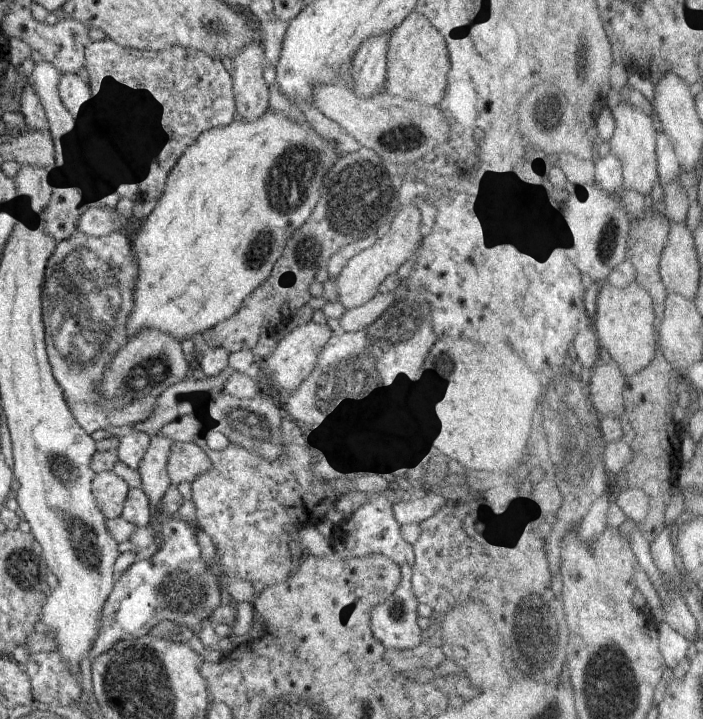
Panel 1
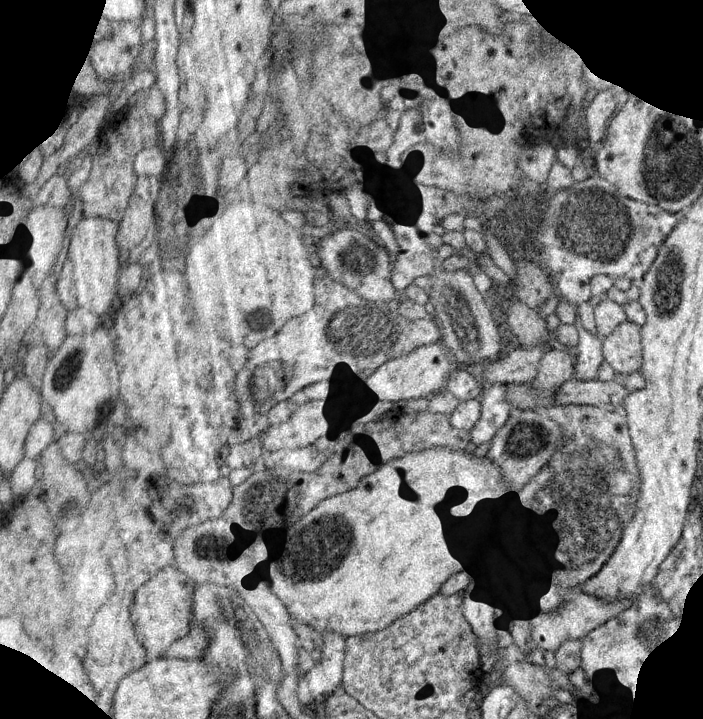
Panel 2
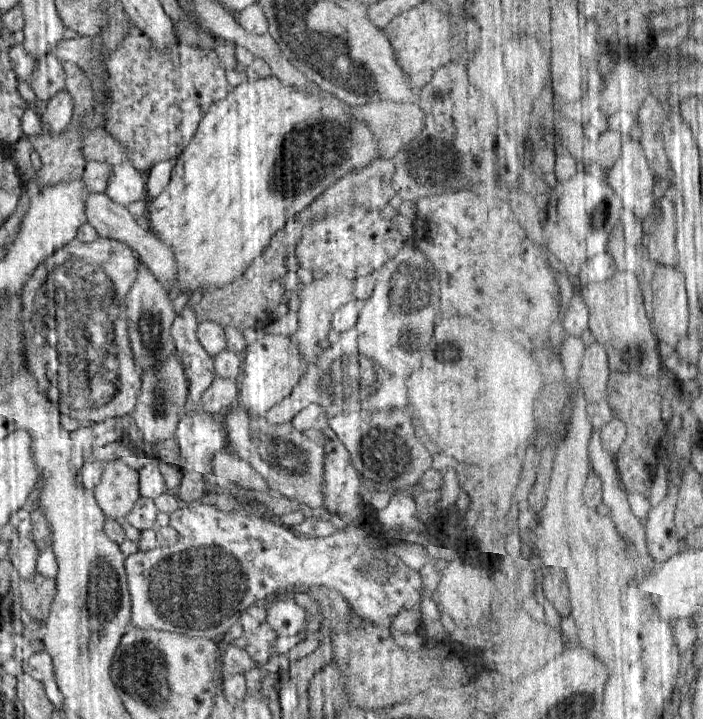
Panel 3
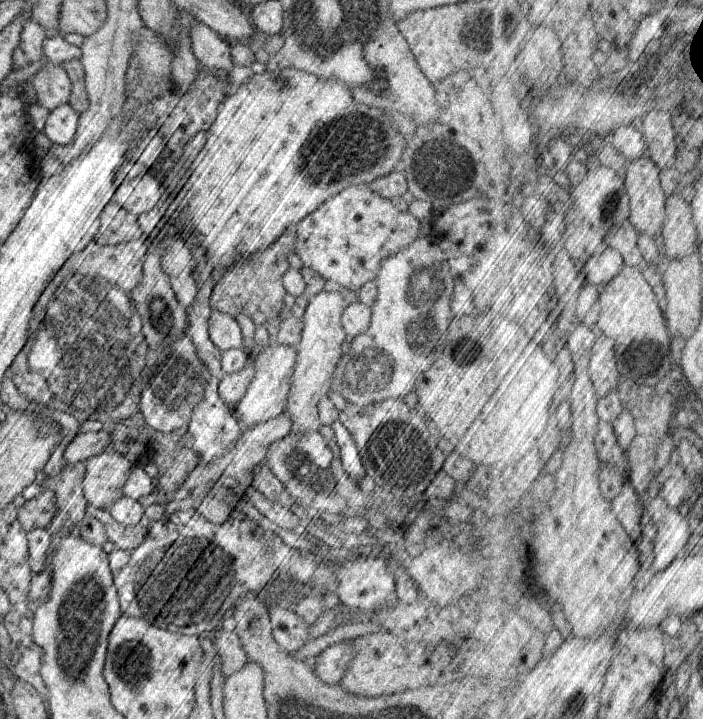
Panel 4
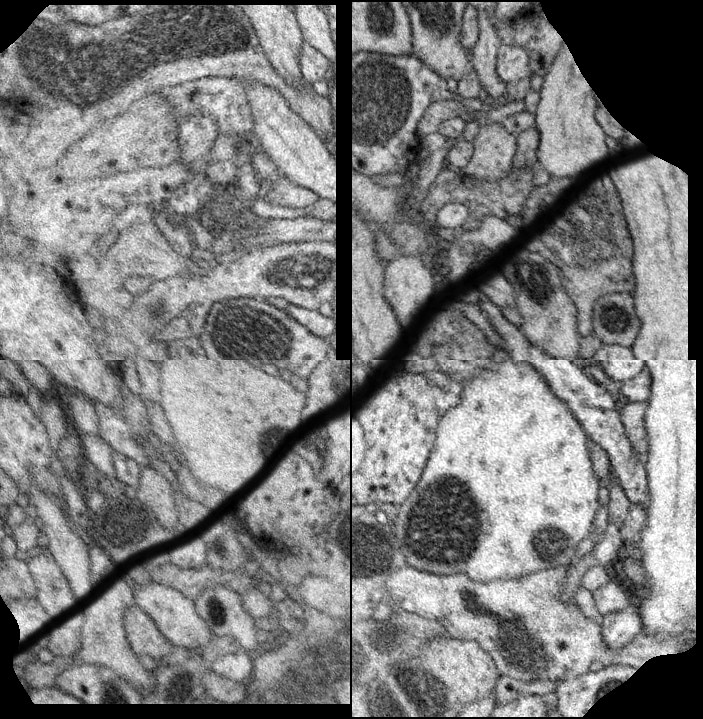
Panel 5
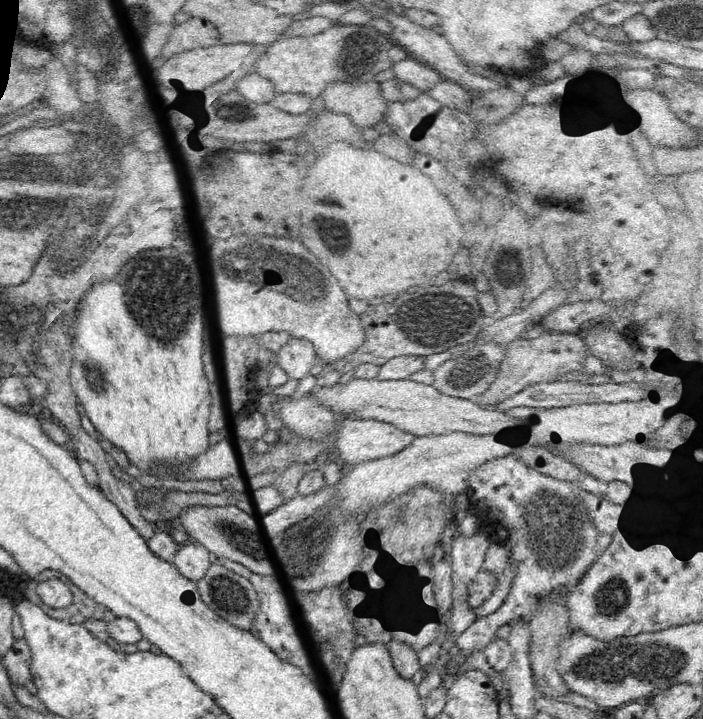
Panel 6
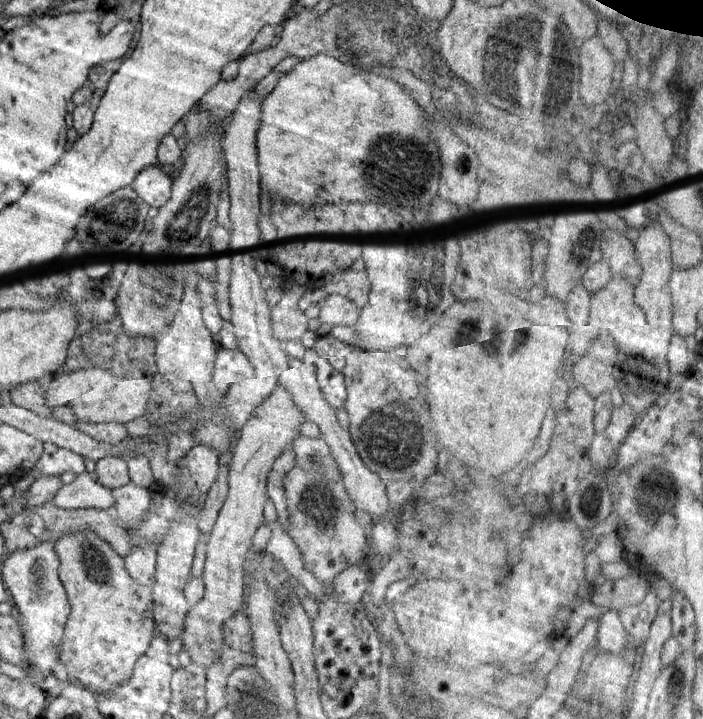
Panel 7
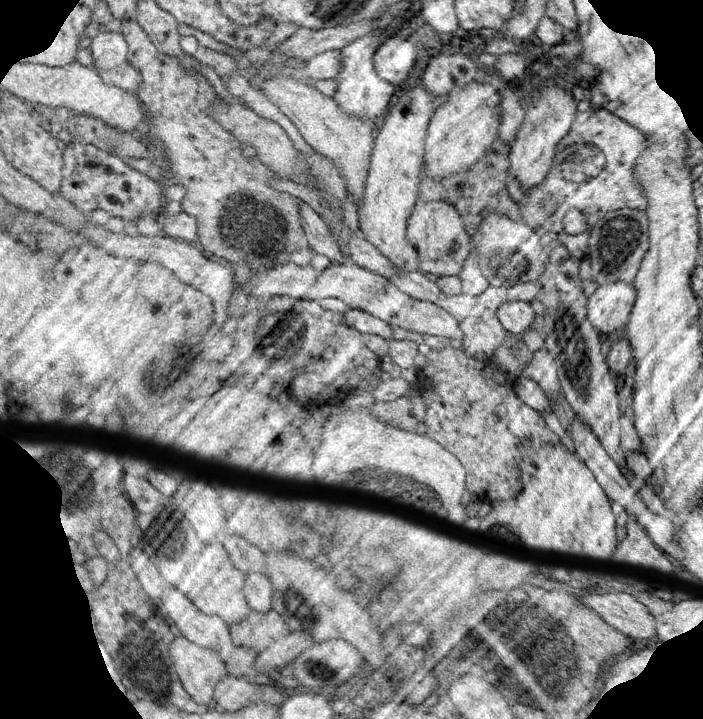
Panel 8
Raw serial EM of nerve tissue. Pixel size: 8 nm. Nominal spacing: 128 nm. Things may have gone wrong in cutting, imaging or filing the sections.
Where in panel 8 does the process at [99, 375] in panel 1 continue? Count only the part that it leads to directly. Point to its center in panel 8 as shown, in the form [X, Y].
[591, 170]

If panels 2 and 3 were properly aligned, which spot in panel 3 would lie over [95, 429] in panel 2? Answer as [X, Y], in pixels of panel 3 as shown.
[550, 190]

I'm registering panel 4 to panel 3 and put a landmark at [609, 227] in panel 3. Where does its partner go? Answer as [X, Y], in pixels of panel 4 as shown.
[620, 230]

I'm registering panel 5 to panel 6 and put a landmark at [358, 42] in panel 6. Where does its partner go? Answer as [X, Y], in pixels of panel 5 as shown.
[120, 534]

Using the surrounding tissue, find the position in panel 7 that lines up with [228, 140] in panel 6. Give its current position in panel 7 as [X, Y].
[551, 248]

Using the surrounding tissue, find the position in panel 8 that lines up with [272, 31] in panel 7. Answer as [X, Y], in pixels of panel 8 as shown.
[655, 533]

